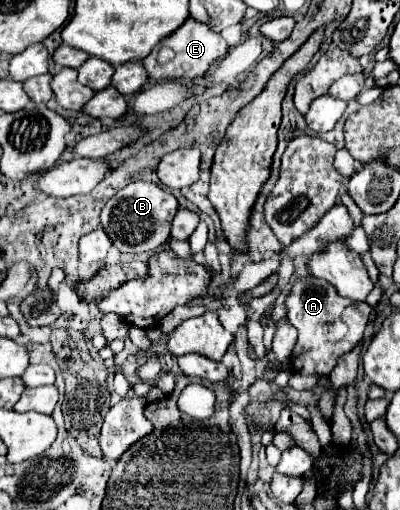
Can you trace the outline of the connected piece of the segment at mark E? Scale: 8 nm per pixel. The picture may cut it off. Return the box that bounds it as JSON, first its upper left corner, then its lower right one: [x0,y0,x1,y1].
[142,18,228,82]

